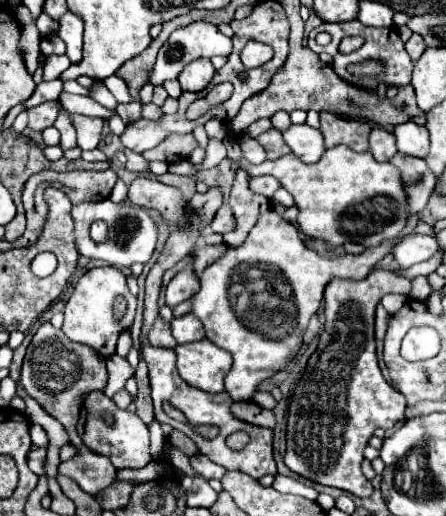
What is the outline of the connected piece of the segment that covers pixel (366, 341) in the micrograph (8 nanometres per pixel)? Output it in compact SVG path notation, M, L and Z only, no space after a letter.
M371 269L361 281L331 279L325 287L325 329L317 351L293 391L287 419L285 465L315 483L339 487L357 497L373 493L371 481L361 473L363 449L375 427L389 429L405 419L405 397L393 389L377 365L375 355L375 307L387 293L407 295L411 279L385 269Z

